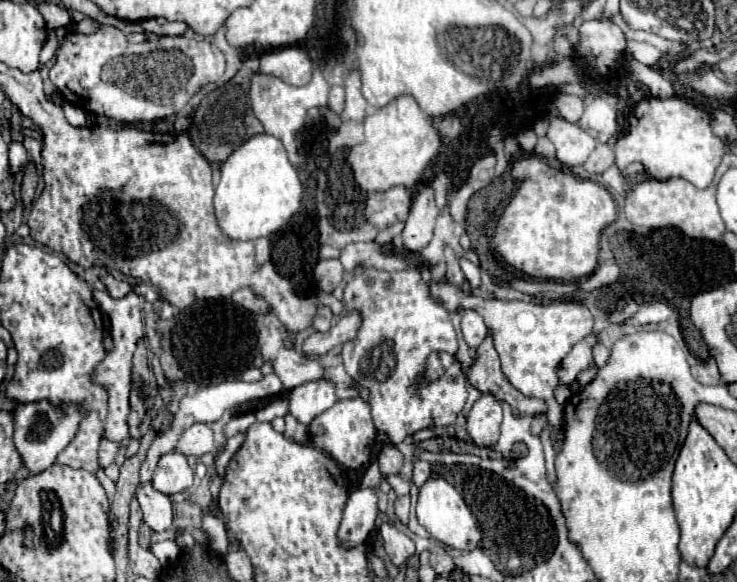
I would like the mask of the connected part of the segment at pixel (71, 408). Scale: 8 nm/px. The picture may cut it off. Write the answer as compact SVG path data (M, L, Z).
M49 400L41 402L27 402L27 404L17 404L13 412L13 422L15 422L15 446L23 458L23 464L31 472L41 472L47 470L57 454L69 446L69 442L75 438L81 420L85 418L83 406L77 402L71 404L53 404Z

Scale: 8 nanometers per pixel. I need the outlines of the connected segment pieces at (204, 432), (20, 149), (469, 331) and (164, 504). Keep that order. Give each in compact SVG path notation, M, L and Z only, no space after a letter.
M193 424L183 432L175 450L185 456L203 456L207 452L215 452L213 430L207 424Z
M11 142L11 146L9 146L9 164L11 164L11 170L17 172L25 162L27 162L25 146L19 144L19 142Z
M465 310L463 318L461 318L461 330L463 330L463 338L471 348L477 348L485 336L487 336L487 328L483 324L483 318L475 312L475 310Z
M141 482L137 486L137 500L143 510L143 520L149 524L151 530L167 530L171 528L173 512L171 512L171 500L167 494L161 494L153 488L153 482Z

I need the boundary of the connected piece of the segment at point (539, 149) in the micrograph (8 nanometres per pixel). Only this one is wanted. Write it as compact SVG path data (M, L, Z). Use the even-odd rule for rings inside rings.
M543 136L543 138L537 140L537 146L535 146L533 152L539 154L539 156L543 156L543 158L555 158L555 146L551 144L551 140L547 136Z

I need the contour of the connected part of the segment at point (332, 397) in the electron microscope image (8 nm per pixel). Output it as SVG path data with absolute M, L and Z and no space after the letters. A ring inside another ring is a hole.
M327 378L305 382L289 392L289 414L301 424L309 424L315 416L337 402L335 382Z

